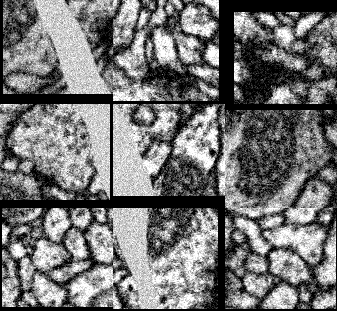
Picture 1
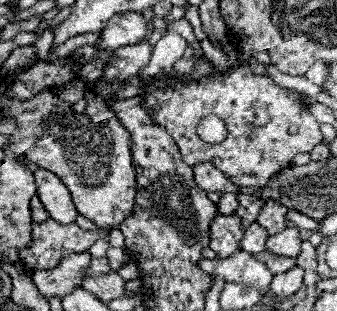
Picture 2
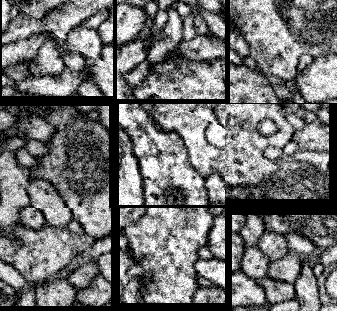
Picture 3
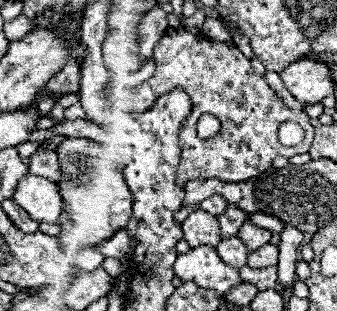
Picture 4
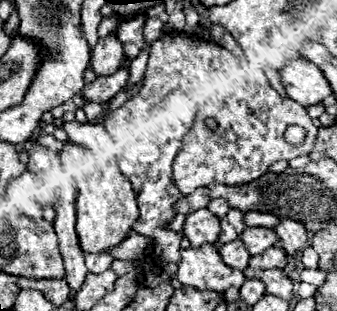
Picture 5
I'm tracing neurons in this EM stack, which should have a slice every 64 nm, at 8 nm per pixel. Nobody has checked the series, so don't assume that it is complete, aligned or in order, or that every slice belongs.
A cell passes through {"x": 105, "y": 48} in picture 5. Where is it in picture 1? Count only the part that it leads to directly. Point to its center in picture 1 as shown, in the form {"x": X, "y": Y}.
{"x": 195, "y": 20}

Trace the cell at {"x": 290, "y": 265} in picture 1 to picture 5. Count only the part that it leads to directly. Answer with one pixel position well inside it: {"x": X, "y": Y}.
{"x": 32, "y": 305}

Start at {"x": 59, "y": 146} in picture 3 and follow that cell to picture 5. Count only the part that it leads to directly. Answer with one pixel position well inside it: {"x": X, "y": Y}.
{"x": 107, "y": 205}

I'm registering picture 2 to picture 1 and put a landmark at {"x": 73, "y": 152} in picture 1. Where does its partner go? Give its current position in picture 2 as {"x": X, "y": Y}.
{"x": 250, "y": 151}

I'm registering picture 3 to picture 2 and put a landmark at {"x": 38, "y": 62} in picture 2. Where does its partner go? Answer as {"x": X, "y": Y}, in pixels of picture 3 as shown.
{"x": 65, "y": 57}

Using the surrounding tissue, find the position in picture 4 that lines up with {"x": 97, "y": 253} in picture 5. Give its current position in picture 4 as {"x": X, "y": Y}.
{"x": 90, "y": 251}

